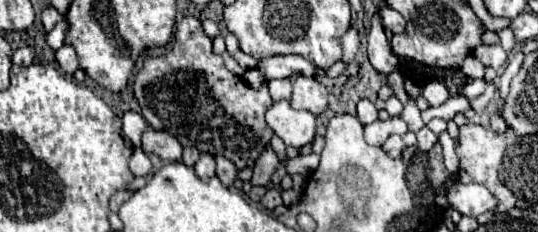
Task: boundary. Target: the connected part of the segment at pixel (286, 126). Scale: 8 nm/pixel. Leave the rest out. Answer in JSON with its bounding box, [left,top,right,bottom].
[266,100,316,148]

